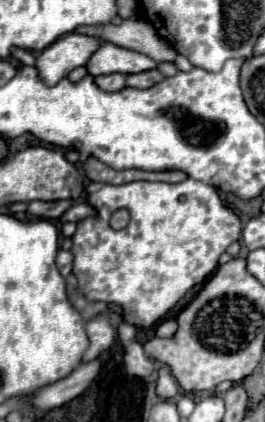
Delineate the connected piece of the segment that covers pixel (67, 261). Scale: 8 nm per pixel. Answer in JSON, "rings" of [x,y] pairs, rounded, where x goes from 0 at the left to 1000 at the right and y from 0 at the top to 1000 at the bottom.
{"rings":[[[223,592],[208,626],[215,626],[230,654],[260,654],[268,649],[268,626],[275,626],[275,602],[245,597],[245,592]]]}

